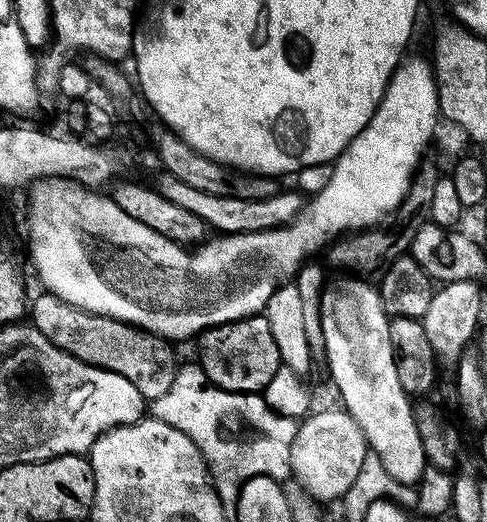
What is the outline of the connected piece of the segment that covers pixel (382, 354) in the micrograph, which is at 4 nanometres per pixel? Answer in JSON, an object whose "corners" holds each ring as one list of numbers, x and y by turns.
{"corners":[[338,279,322,292,322,331,324,333,324,359,328,361,334,383,342,393,345,410,354,416,365,434,367,446,377,453,397,484,417,484,428,465,423,441,420,437,411,398,400,385,396,374,395,355,391,343,390,319,385,311,379,288,362,279]]}

